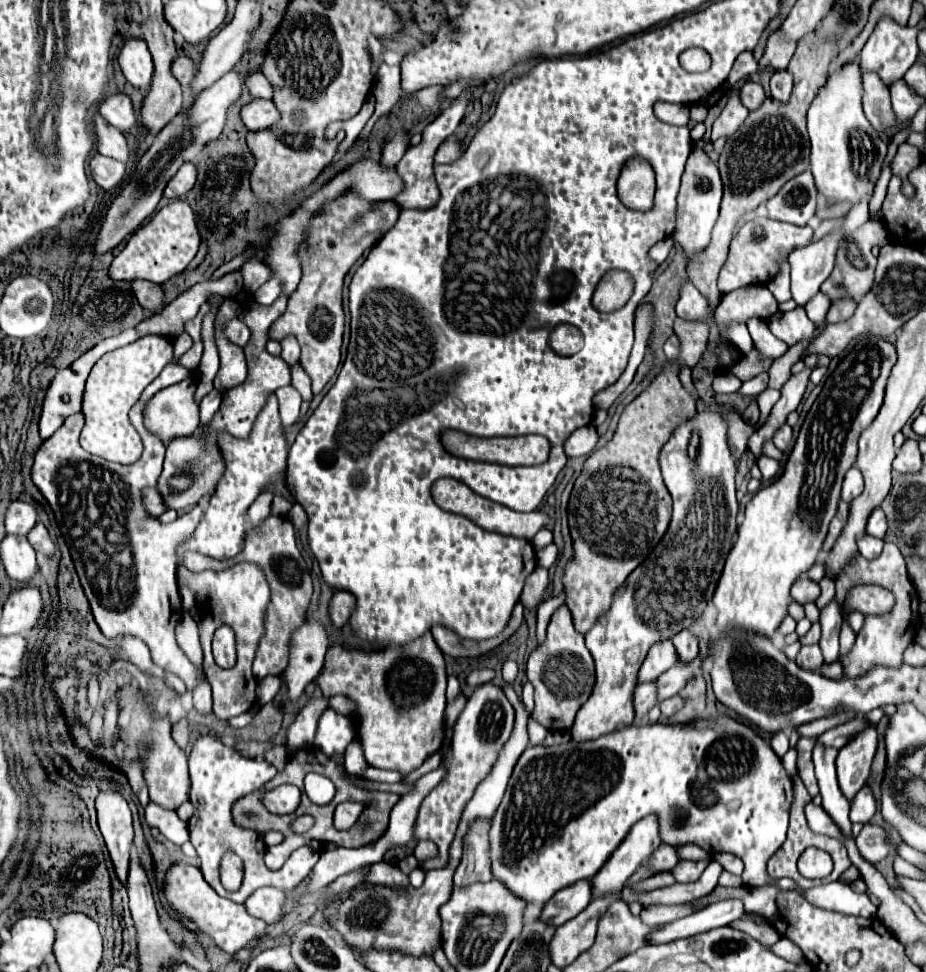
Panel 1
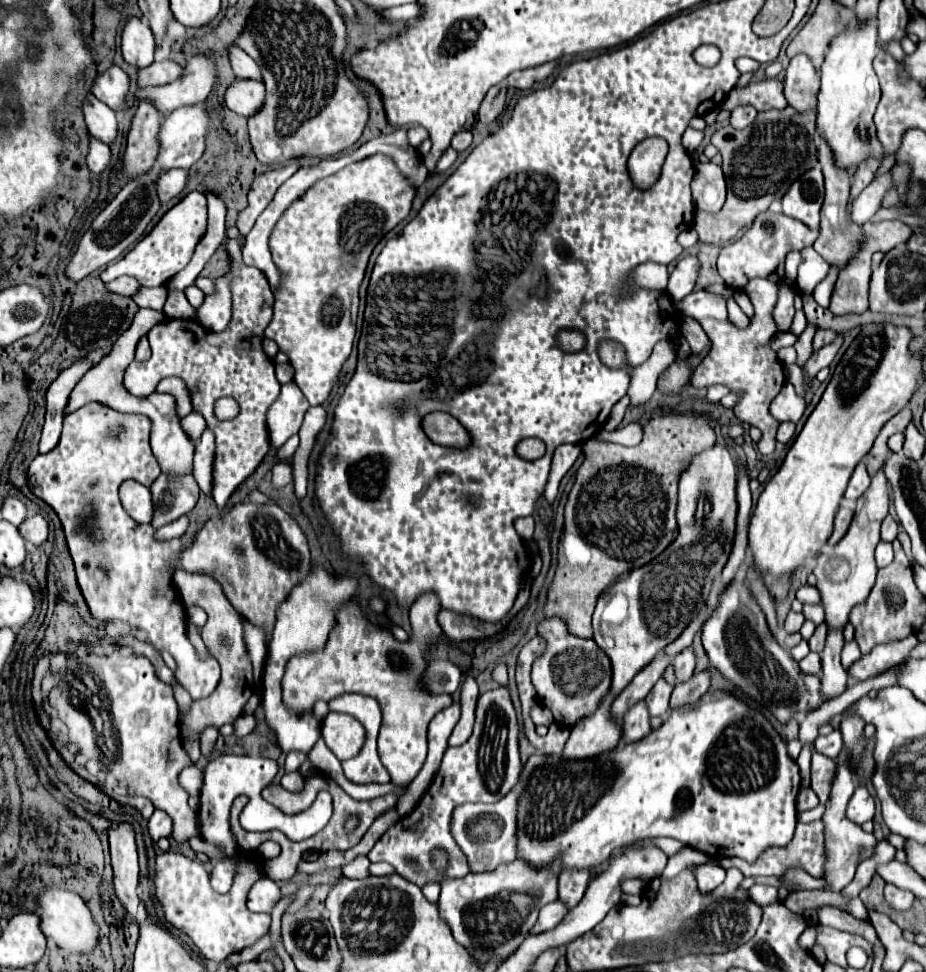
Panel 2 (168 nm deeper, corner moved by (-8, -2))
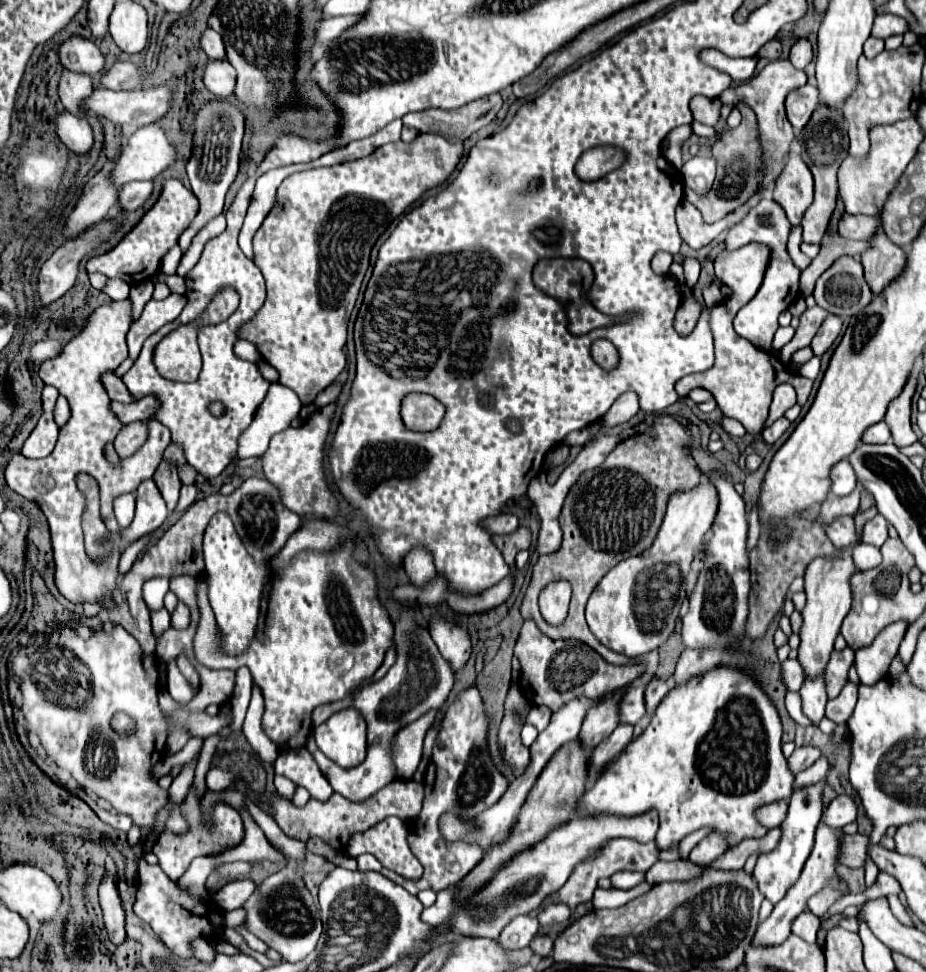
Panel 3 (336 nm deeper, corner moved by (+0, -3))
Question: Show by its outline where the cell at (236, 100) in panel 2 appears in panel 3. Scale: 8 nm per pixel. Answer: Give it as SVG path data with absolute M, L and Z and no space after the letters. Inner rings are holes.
M209 62L209 66L205 68L203 82L215 98L227 100L235 92L237 72L229 62Z

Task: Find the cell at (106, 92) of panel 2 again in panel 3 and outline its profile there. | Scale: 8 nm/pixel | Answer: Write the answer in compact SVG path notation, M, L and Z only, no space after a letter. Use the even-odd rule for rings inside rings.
M73 36L63 42L61 50L61 64L77 74L87 74L91 80L99 80L105 72L105 58L97 44L87 38Z

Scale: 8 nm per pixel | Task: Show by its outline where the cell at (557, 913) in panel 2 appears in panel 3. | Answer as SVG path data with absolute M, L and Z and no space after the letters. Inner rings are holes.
M521 916L521 918L515 918L509 926L505 926L499 942L507 950L525 948L537 936L537 930L539 930L539 920L535 916Z

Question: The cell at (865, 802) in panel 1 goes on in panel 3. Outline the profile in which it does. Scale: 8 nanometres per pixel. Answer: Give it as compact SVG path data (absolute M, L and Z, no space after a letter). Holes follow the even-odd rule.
M839 794L835 800L829 802L825 810L825 822L833 828L843 828L845 824L855 822L857 818L857 804L849 794Z

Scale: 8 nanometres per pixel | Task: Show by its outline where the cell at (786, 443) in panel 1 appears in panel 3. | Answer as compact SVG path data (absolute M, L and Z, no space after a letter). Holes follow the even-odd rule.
M779 418L779 420L775 420L769 428L763 430L763 434L761 434L763 440L765 440L767 444L773 444L773 442L775 442L775 440L789 428L789 424L791 424L791 422L789 422L787 418Z

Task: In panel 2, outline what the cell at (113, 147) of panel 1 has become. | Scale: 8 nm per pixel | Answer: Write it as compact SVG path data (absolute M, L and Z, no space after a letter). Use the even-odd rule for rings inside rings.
M93 93L87 95L83 101L83 117L87 123L87 129L91 135L101 139L103 143L111 143L117 135L117 117L115 111L105 107L101 101L93 97Z

